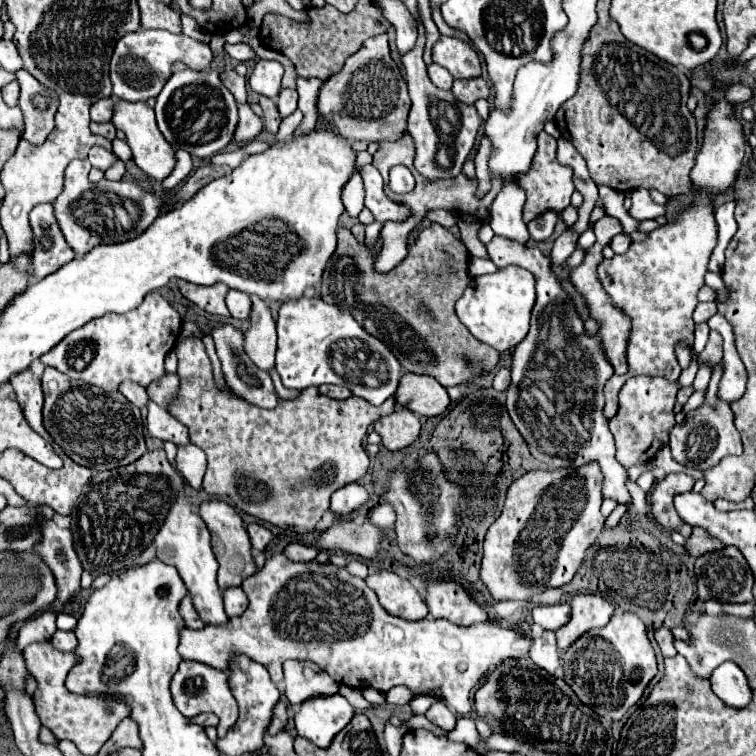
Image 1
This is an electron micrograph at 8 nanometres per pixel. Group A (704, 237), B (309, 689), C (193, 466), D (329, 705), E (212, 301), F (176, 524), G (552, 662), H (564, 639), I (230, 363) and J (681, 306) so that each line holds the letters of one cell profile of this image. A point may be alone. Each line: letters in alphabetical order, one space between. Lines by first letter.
A J
B
C
D
E
F
G
H
I

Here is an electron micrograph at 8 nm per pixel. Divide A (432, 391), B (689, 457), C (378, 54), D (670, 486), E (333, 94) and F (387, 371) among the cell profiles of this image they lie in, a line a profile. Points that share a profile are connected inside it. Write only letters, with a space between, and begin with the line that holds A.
A
B
C E
D
F

